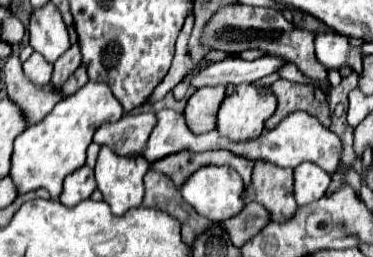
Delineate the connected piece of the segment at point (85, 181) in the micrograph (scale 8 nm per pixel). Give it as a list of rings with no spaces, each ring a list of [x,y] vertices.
[[[82,166],[82,168],[74,170],[70,176],[66,176],[64,192],[60,194],[60,202],[66,206],[76,206],[82,200],[90,198],[94,188],[96,188],[94,170],[88,166]]]

